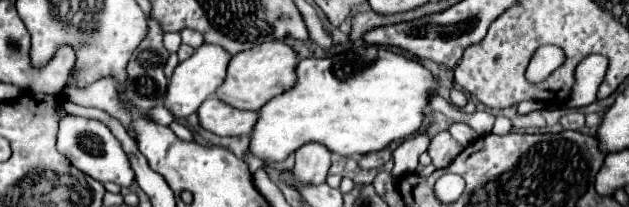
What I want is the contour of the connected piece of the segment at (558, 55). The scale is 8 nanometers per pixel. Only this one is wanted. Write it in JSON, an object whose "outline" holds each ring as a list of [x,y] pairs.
{"outline":[[[542,46],[534,52],[530,66],[528,66],[528,80],[540,82],[544,80],[552,70],[556,70],[562,64],[562,50],[556,46]]]}

